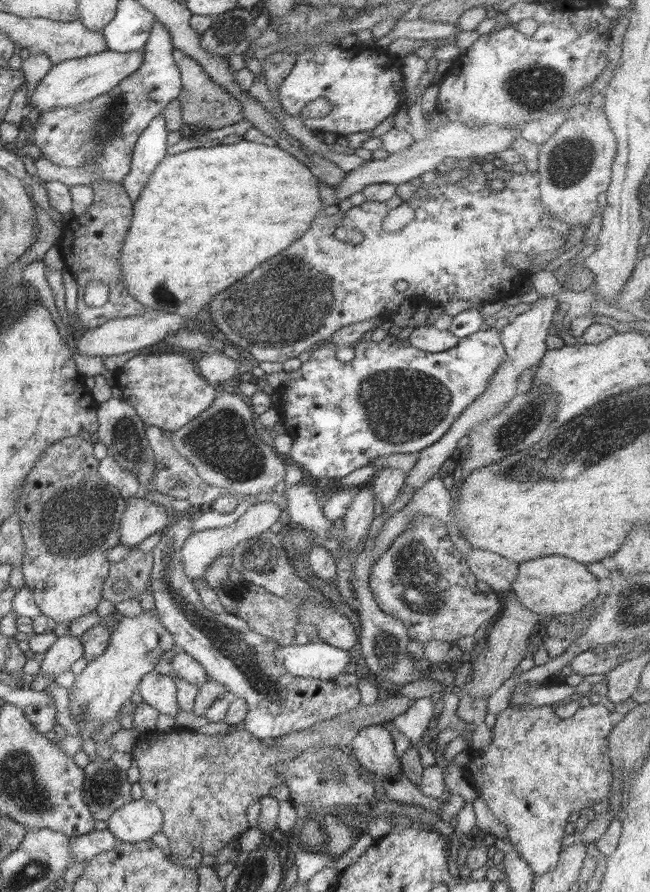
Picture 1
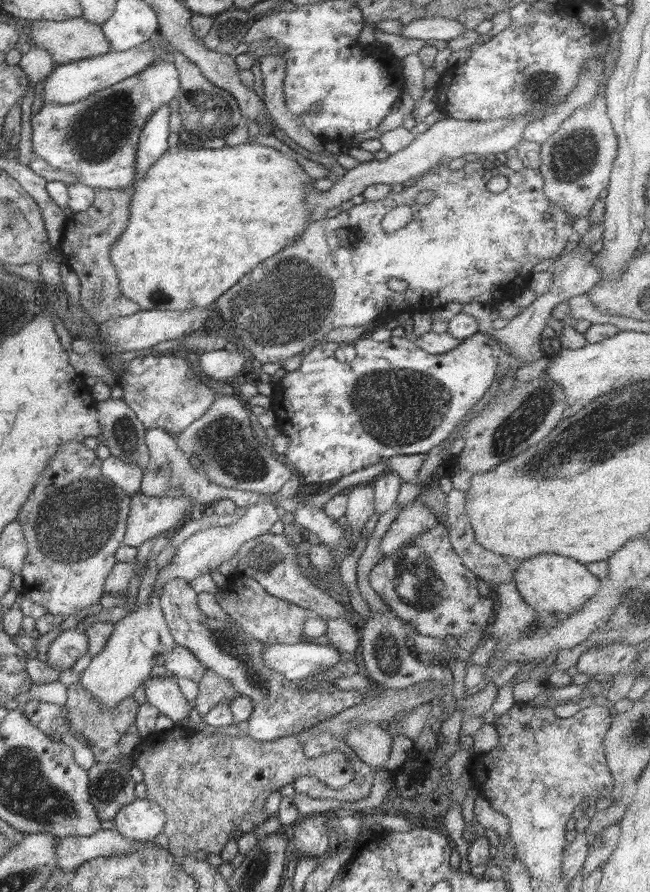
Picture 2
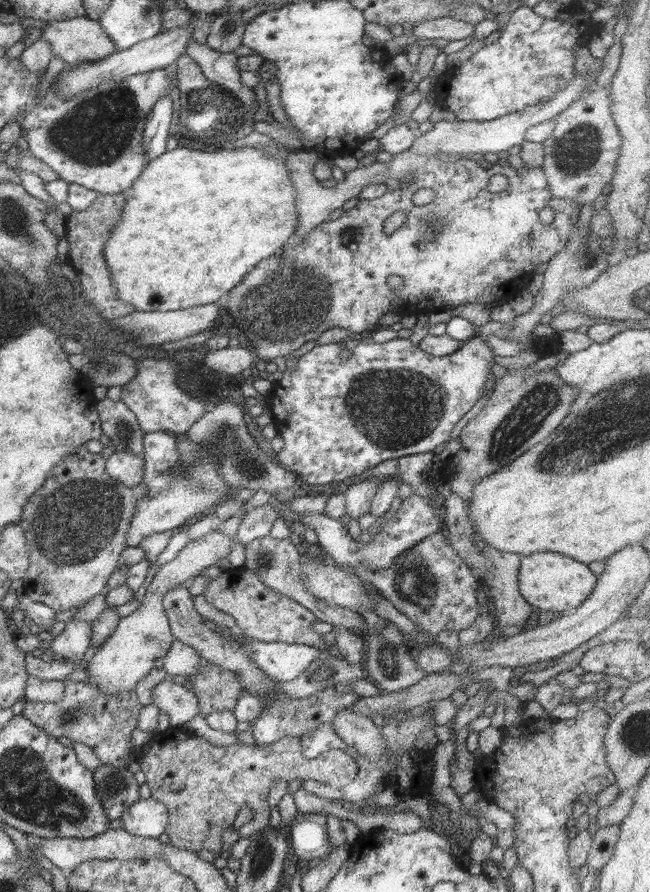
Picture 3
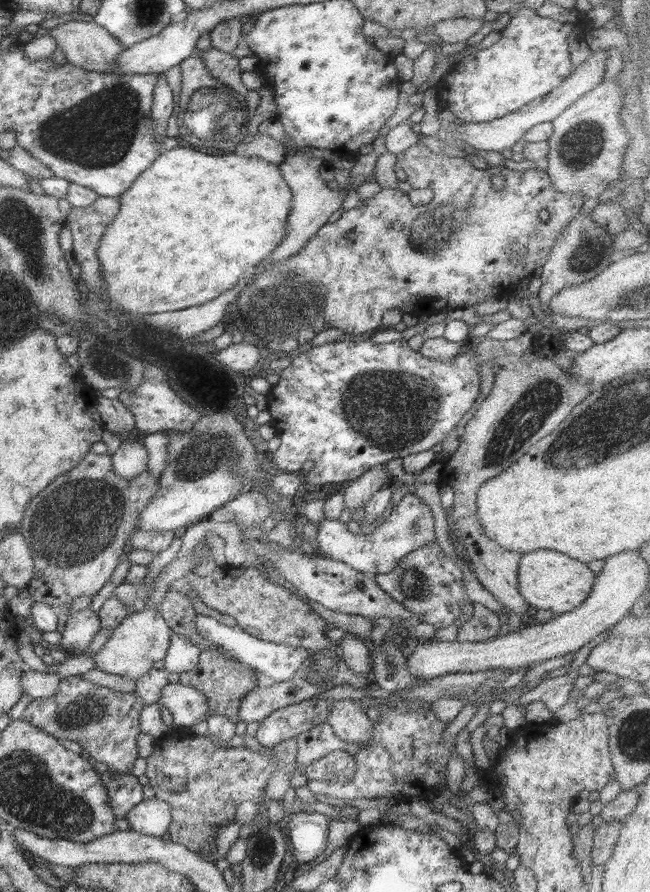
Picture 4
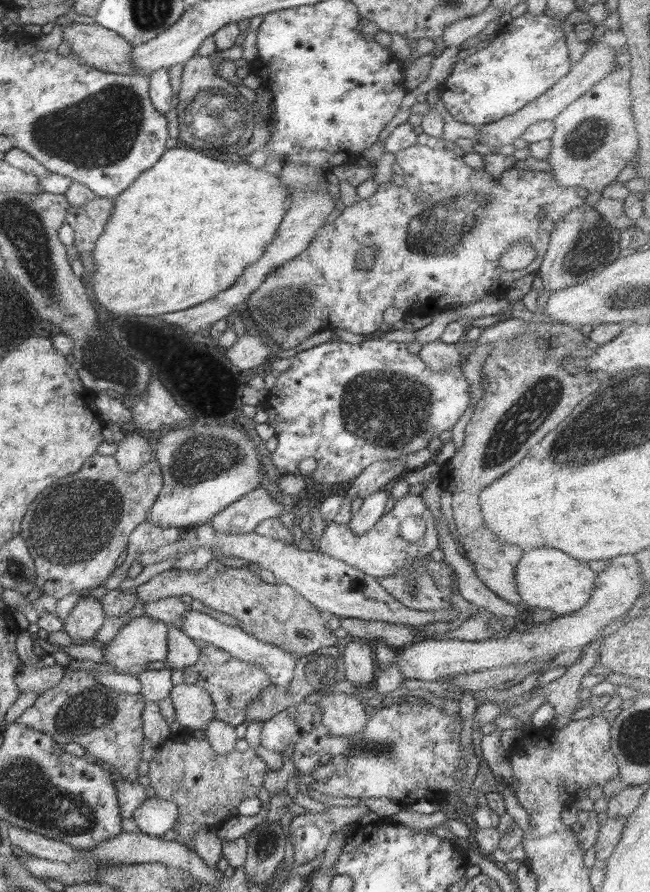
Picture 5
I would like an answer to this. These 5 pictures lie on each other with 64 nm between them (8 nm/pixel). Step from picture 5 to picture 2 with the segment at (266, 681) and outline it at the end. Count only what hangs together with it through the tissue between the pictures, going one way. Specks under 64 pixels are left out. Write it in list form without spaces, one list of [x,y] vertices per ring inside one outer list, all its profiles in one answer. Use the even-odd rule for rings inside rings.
[[[207,669],[204,675],[198,679],[197,684],[199,689],[194,710],[197,710],[202,717],[218,704],[230,706],[237,696],[232,681],[220,677],[218,673],[210,669]]]

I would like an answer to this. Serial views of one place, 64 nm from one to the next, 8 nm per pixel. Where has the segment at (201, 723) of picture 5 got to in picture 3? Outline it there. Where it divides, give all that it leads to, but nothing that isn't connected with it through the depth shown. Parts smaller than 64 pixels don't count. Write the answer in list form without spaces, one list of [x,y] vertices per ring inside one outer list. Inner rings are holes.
[[[177,679],[162,680],[158,686],[154,686],[152,695],[154,695],[152,703],[158,706],[160,712],[170,717],[172,727],[186,724],[201,712],[198,697],[177,682]]]

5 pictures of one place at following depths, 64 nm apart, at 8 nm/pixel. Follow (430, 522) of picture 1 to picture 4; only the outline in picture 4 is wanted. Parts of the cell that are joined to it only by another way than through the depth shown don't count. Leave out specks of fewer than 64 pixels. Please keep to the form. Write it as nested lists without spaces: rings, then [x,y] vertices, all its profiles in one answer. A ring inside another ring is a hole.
[[[438,540],[414,550],[394,567],[389,574],[378,574],[373,578],[386,594],[414,613],[418,622],[433,624],[438,629],[445,628],[457,622],[462,615],[462,607],[470,602],[460,566],[446,556]]]

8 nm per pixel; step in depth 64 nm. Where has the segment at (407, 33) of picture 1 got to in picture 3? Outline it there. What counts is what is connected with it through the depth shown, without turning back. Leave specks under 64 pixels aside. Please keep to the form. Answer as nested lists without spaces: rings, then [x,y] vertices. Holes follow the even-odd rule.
[[[444,16],[442,18],[434,18],[434,20],[424,20],[424,22],[416,24],[416,26],[413,26],[411,34],[420,36],[423,39],[433,39],[436,43],[442,45],[472,36],[474,28],[475,24]]]

